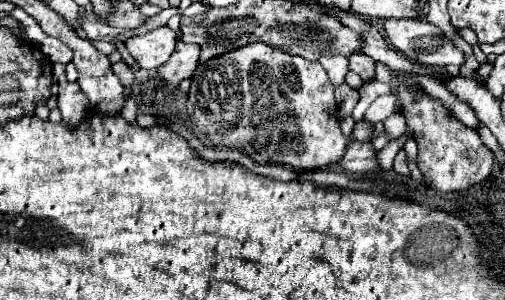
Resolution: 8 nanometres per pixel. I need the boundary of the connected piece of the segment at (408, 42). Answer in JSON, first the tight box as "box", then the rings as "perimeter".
{"box":[384,17,466,67],"perimeter":[[[426,17],[422,19],[388,19],[384,21],[388,41],[400,49],[410,61],[432,67],[464,65],[466,57],[456,45],[442,33],[440,27],[432,25]]]}

